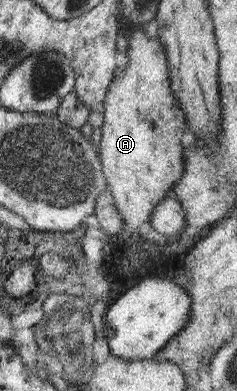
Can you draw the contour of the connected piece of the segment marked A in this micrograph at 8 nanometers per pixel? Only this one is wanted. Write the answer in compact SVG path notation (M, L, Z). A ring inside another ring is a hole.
M136 27L128 39L128 67L121 79L115 79L109 85L106 99L103 103L105 120L101 131L103 139L100 144L102 170L106 177L107 187L113 195L113 203L117 214L125 224L125 230L131 231L134 237L143 239L139 229L145 223L151 223L154 208L157 208L165 195L172 194L173 185L181 179L184 165L184 149L181 145L185 133L186 118L177 106L174 93L170 87L168 73L169 63L165 55L165 47L161 41L150 37L146 27Z

